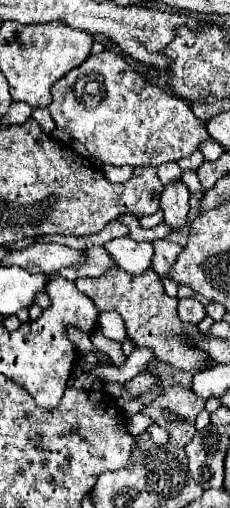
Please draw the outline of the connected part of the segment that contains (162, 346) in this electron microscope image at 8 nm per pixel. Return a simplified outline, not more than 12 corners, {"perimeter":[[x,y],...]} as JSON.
{"perimeter":[[152,268],[76,280],[128,338],[178,370],[212,366],[176,336],[198,328],[176,312]]}

